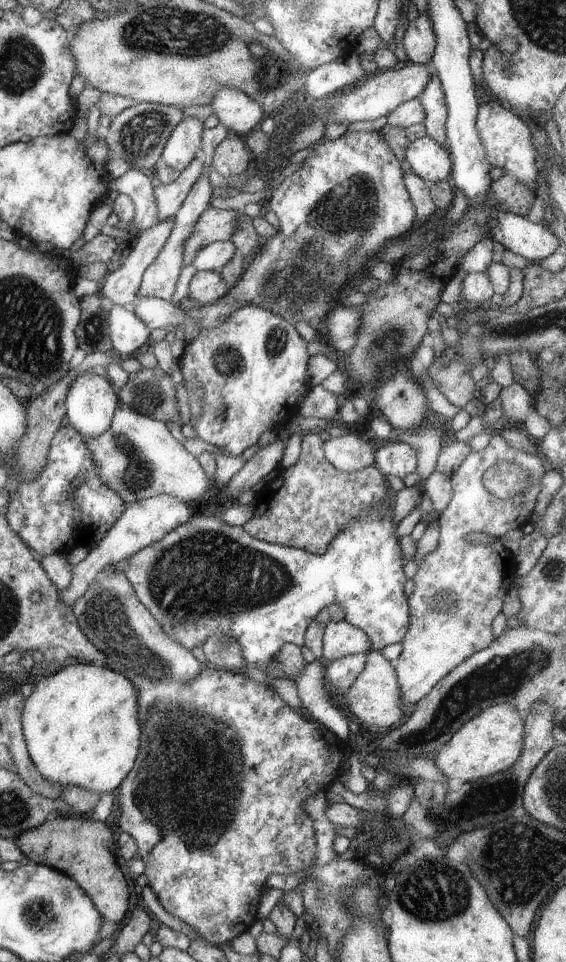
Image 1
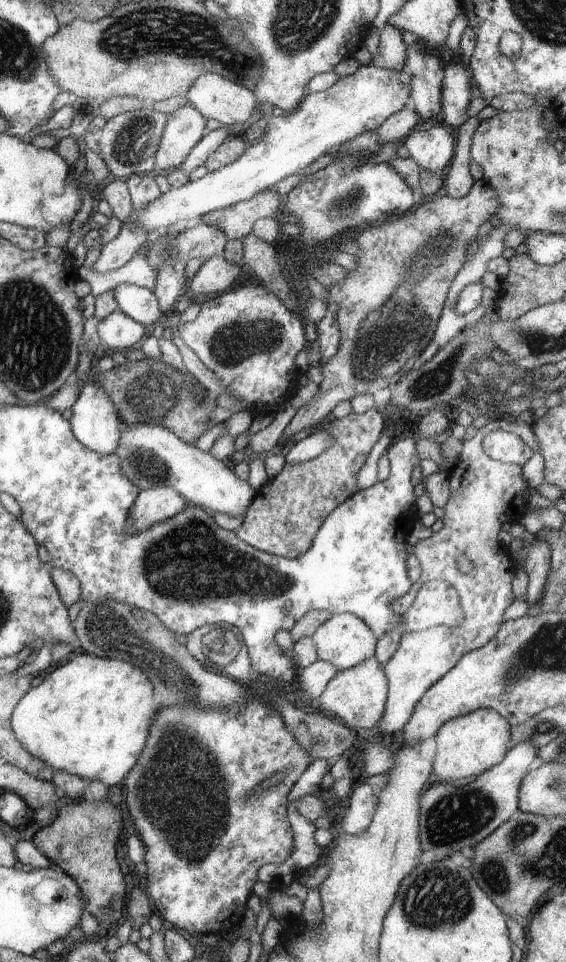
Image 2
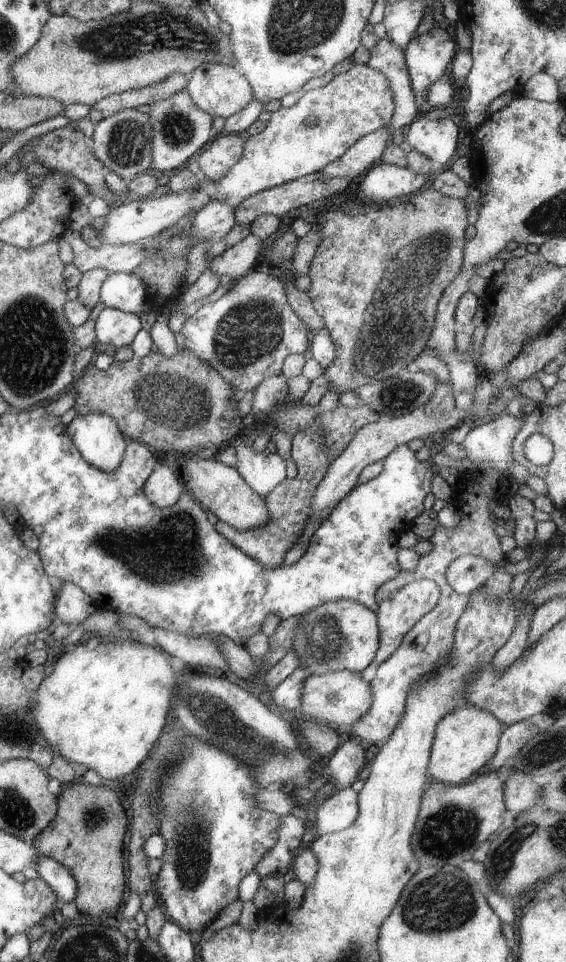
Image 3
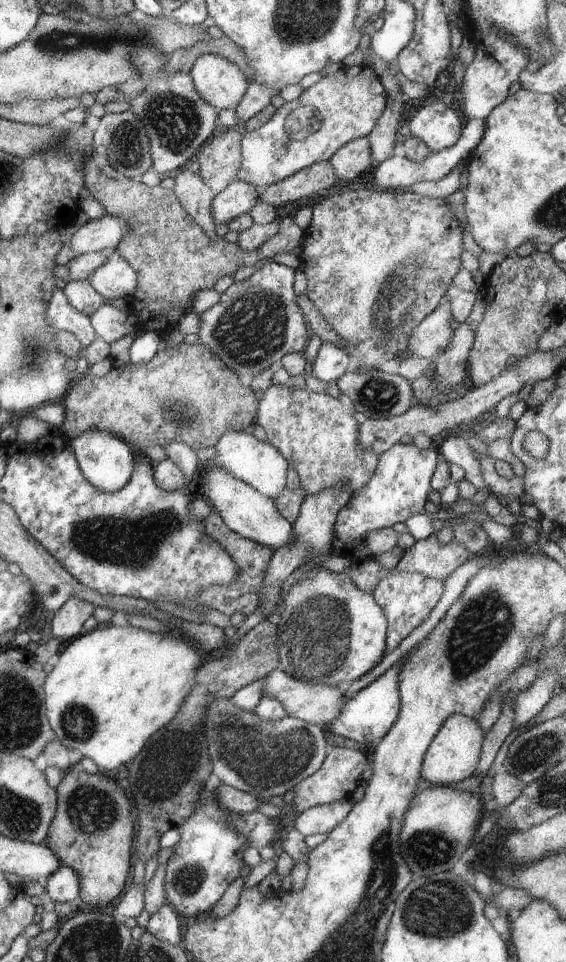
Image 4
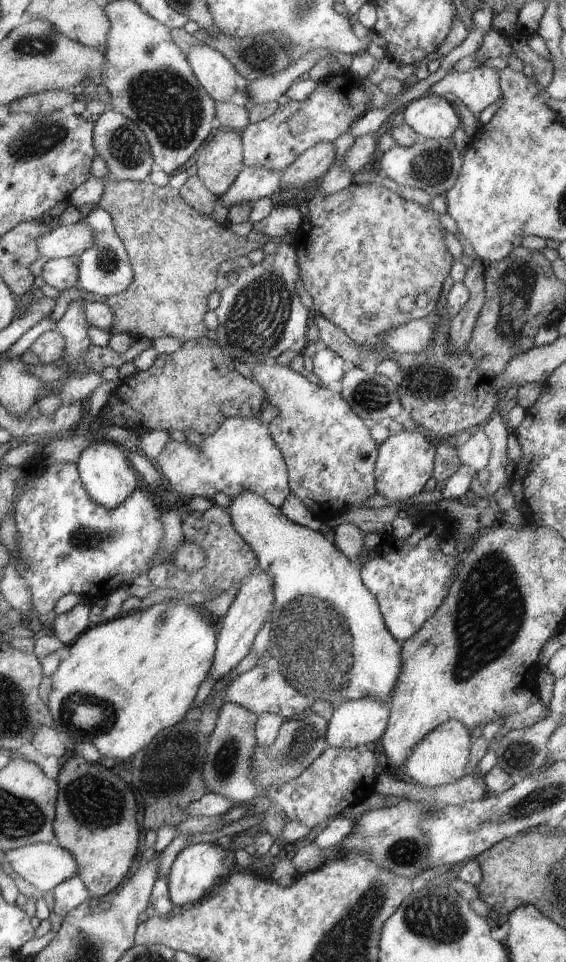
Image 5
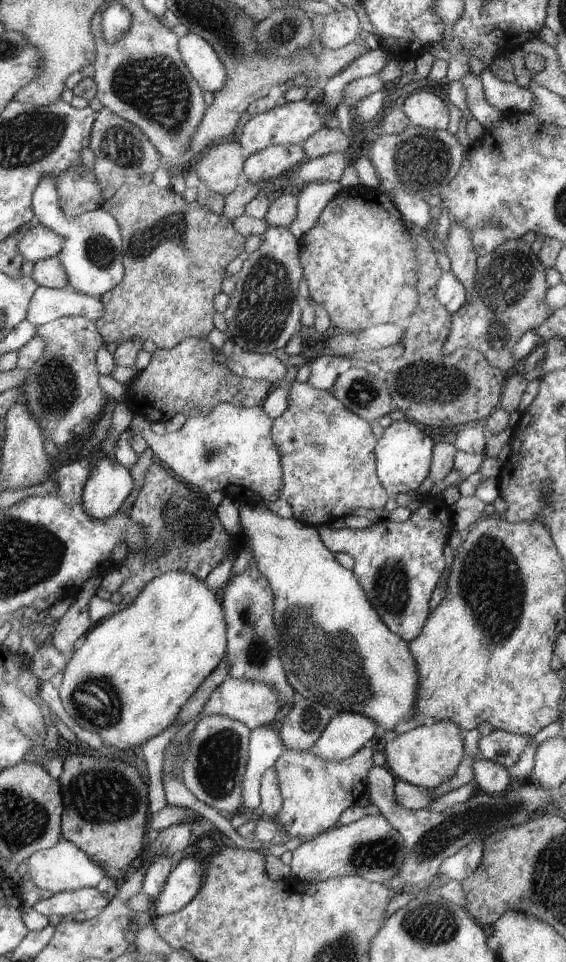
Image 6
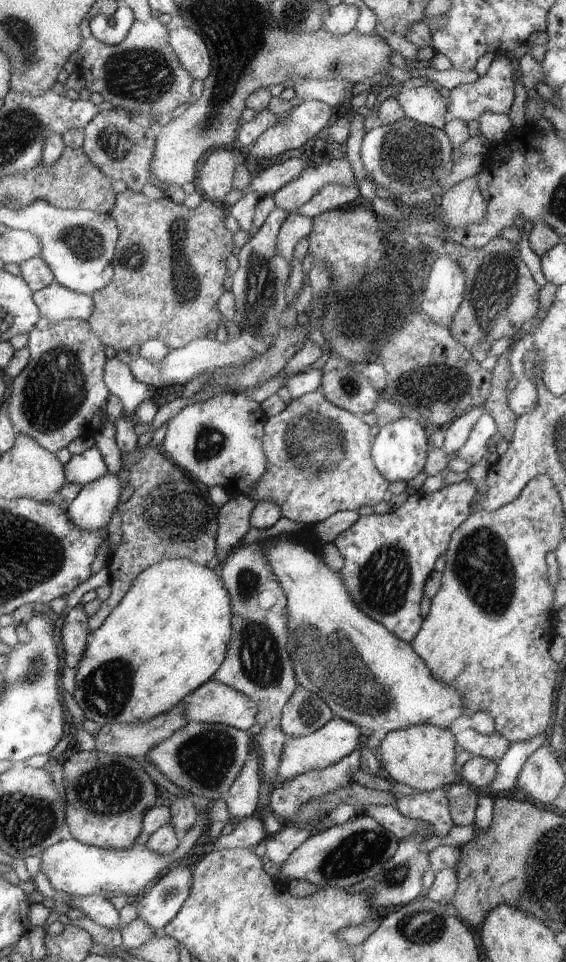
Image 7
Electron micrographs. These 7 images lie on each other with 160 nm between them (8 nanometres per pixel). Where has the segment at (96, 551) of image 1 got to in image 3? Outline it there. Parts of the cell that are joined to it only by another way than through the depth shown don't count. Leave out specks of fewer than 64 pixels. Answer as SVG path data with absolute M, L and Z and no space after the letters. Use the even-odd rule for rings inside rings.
M167 465L154 467L148 482L143 484L143 491L153 505L165 509L177 503L183 493L183 484Z

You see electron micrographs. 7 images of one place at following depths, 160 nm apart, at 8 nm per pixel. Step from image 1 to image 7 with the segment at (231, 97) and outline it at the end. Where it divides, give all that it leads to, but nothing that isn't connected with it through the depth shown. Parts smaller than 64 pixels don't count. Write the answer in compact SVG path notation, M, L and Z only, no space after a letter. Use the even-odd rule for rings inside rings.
M180 24L176 30L170 32L170 36L179 61L186 67L187 72L196 80L204 81L204 78L208 78L212 72L211 54L198 33Z

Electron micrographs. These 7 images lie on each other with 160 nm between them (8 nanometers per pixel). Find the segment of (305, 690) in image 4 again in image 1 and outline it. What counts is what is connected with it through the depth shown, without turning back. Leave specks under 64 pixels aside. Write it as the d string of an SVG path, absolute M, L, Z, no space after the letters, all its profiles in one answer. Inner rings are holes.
M368 651L365 669L356 682L353 682L346 692L338 694L342 706L348 708L358 720L362 720L365 728L371 731L376 728L392 728L396 724L400 725L409 714L403 706L400 685L393 665L380 651Z

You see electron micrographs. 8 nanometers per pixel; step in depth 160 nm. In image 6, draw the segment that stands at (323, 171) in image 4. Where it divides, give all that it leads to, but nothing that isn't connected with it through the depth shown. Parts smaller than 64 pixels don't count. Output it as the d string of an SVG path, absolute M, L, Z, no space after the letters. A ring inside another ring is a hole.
M322 127L318 134L313 134L307 138L303 144L303 151L308 158L316 158L316 156L326 156L330 153L341 153L350 146L348 136L342 133L340 128L328 129Z

